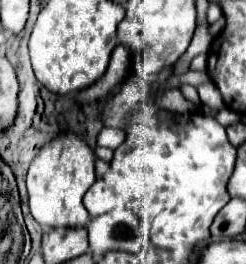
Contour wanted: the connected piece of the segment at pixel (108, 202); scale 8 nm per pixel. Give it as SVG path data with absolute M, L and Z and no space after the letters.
M97 180L85 194L83 198L83 204L87 208L89 214L93 216L101 216L101 214L107 214L115 208L115 196L113 196L113 190L103 182L103 180Z

